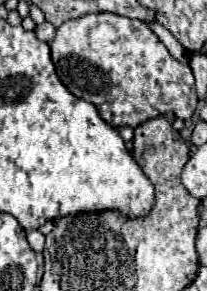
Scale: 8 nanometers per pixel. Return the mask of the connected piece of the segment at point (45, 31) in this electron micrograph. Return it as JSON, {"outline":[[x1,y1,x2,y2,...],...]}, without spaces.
{"outline":[[44,22,44,24,40,24,40,26,36,26,36,36,40,38,40,40,44,40,44,42,50,42,52,38,54,38,54,34,56,34,56,28,50,24,50,22]]}

